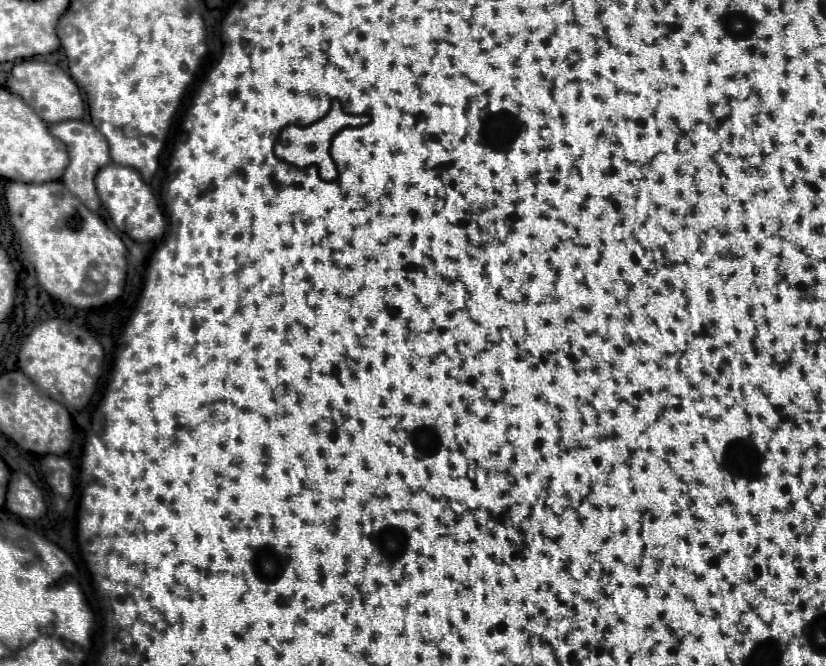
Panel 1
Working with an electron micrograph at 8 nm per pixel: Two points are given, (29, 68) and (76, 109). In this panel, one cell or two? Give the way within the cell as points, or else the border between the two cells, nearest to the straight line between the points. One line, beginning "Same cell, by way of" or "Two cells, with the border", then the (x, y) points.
Same cell, by way of (65, 101)

